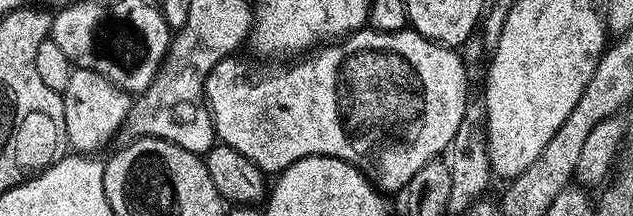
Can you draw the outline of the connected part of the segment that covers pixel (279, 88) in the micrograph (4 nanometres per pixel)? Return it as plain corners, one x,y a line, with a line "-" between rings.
361,29
353,31
350,35
345,35
339,41
329,42
327,45
321,46
315,53
305,54
287,65
260,66
264,67
251,67
250,64
243,63
240,57
229,57
223,59
218,65
214,65
214,69
210,69
210,73
204,78
204,102
208,104
208,111
212,114
212,124
216,130
217,140
223,146
242,153
242,157
254,161
254,165
258,165
260,170
265,173
285,171
287,167
294,165
294,161
302,161
302,157
314,157
315,155
338,157
342,161
354,165
381,193
403,192
410,177
414,177
414,173
418,173
418,169
422,169
422,165
426,165
431,159
443,156
447,152
450,141
454,141
454,133
458,133
458,125
462,125
462,117
470,102
470,96
468,96
470,71
464,66
459,50
430,41
411,29
394,33

